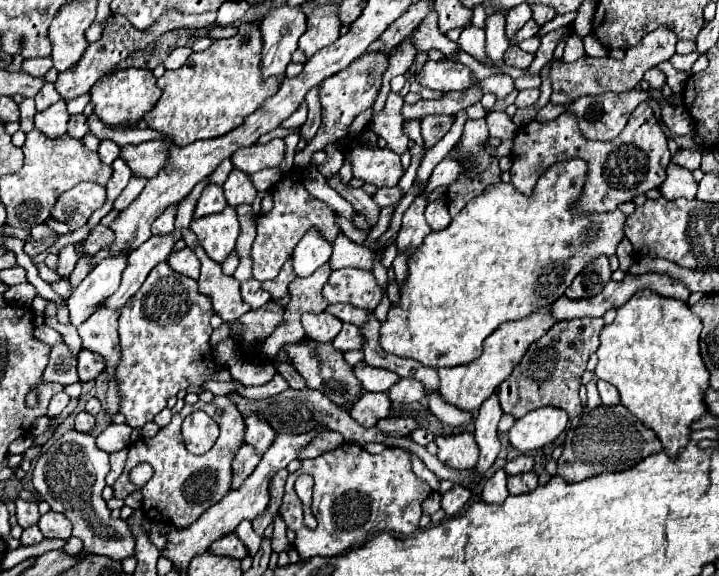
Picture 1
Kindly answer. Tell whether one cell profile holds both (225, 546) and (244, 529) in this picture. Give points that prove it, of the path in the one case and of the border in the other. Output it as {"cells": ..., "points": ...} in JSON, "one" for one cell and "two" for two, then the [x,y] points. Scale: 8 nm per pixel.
{"cells":"two","points":[[233,533],[234,536],[237,536],[249,548],[251,557]]}

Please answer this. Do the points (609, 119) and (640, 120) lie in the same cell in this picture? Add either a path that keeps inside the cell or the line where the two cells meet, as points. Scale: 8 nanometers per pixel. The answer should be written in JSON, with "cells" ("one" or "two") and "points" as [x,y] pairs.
{"cells":"two","points":[[567,111],[573,112],[576,115],[582,134],[586,138],[608,141],[616,138],[622,132],[632,112],[642,102],[646,102]]}

